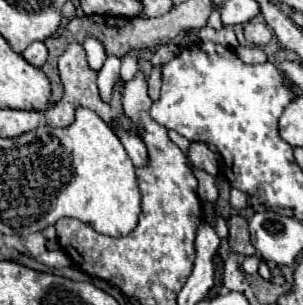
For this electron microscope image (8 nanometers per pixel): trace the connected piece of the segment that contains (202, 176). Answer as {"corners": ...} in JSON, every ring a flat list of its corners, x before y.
{"corners":[[192,167,192,171,194,171,196,179,198,179,198,197,202,201,212,201,214,203,218,199,215,178,212,175,208,175,206,171,198,171,194,167]]}

